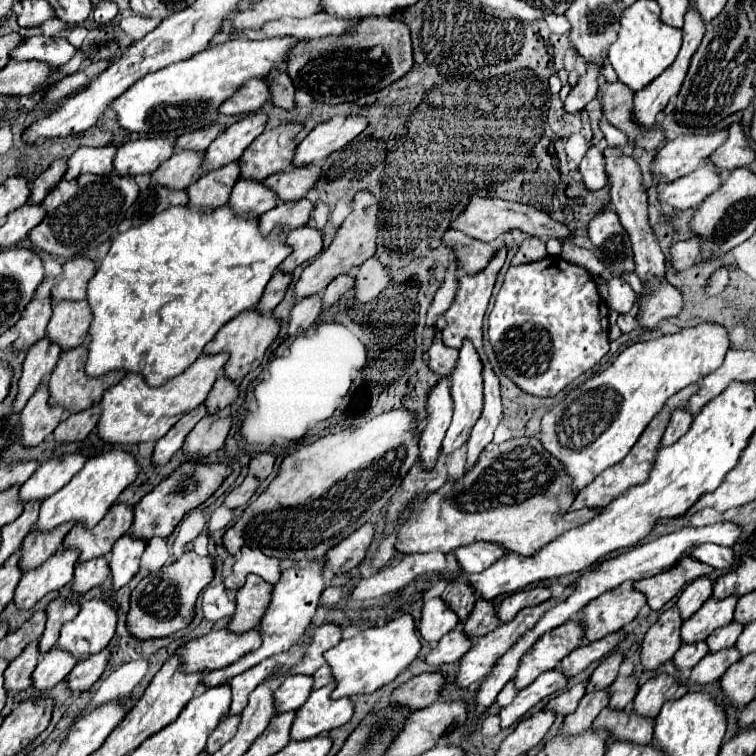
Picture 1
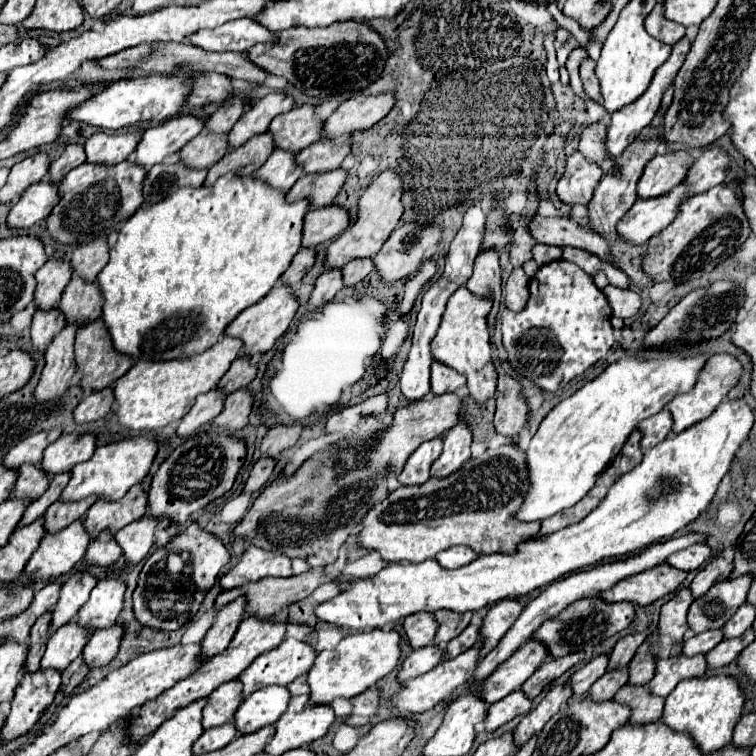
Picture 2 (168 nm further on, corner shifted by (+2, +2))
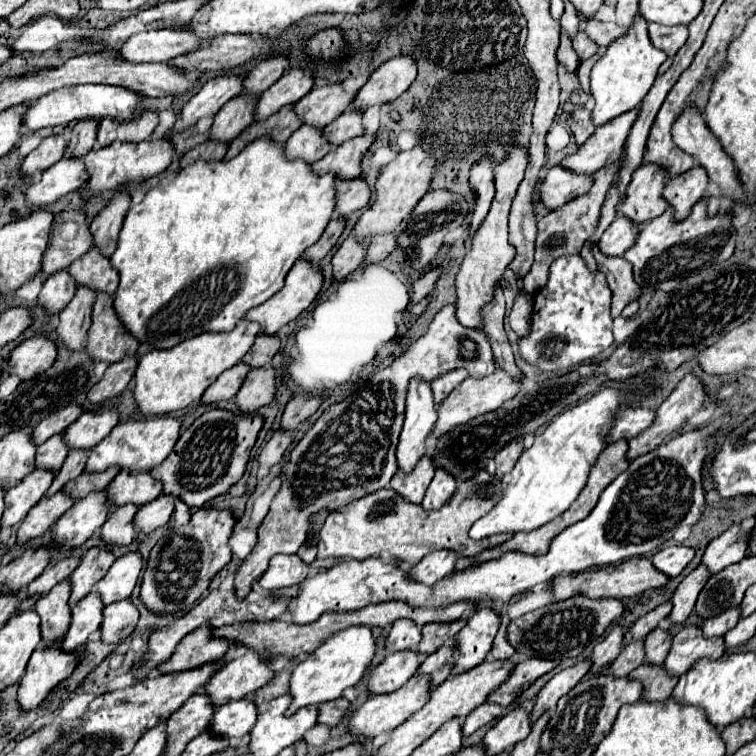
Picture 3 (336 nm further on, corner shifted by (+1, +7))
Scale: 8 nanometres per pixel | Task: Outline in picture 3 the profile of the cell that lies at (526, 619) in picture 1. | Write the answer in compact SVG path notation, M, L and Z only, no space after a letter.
M413 675L401 689L397 689L391 695L375 695L371 699L367 699L363 705L357 707L357 711L351 715L349 719L349 733L355 739L373 739L389 729L395 729L399 723L403 723L405 719L409 719L415 711L419 711L427 699L429 699L429 677L423 675Z

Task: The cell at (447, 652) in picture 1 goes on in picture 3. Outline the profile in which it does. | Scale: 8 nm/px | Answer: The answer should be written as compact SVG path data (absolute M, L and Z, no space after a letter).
M399 651L387 655L377 667L369 673L369 695L385 695L397 691L403 683L407 683L417 671L423 655L415 651Z

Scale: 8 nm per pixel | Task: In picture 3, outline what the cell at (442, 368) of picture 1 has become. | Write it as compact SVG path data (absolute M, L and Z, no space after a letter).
M455 369L451 373L445 373L441 375L439 379L435 379L431 383L431 389L433 389L433 397L435 397L435 403L439 405L439 401L443 401L463 379L467 379L467 369Z

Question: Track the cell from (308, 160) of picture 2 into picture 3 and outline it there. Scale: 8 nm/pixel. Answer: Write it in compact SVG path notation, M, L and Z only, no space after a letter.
M347 109L335 121L331 121L323 129L323 133L327 135L327 139L331 141L333 147L341 145L343 141L349 141L353 137L363 135L365 133L365 127L363 127L363 109Z

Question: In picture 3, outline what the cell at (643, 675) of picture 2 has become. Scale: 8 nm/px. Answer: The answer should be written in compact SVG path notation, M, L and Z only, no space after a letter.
M657 627L655 631L651 631L647 635L647 641L645 641L645 651L647 651L647 663L651 665L663 665L669 649L671 649L671 641L673 641L673 635L661 627Z

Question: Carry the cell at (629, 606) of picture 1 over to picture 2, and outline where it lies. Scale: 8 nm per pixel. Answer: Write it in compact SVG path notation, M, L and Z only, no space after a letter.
M584 598L574 604L570 604L566 610L562 610L556 618L544 622L536 632L534 638L544 642L550 656L566 656L580 650L592 650L600 640L610 638L612 634L628 628L636 616L636 608L630 602L614 602L608 604L602 598Z

